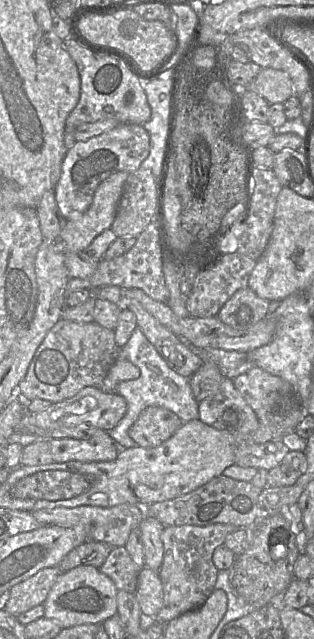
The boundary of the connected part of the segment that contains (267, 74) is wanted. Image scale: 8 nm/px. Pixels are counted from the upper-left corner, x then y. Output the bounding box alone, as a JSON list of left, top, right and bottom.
[250,68,295,104]

